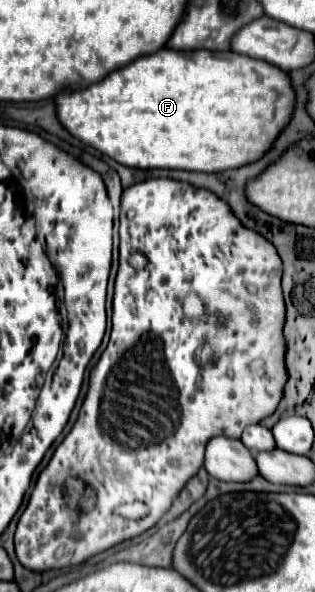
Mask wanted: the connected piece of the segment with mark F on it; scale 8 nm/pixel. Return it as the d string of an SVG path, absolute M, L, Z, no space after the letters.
M161 48L153 54L147 54L147 56L141 56L137 58L135 62L119 68L119 70L113 70L109 76L105 76L103 80L83 88L83 90L61 90L59 96L53 98L55 100L55 110L57 110L57 120L59 124L77 140L81 140L83 144L87 146L93 146L95 150L99 150L101 154L117 160L119 164L123 166L129 166L129 168L141 168L141 170L147 170L147 168L167 168L167 170L195 170L195 172L223 172L223 170L229 170L229 168L239 168L241 164L249 164L249 162L255 162L259 160L273 144L273 140L277 138L277 134L281 132L281 128L289 122L291 118L291 112L293 112L293 100L295 100L295 94L289 86L289 76L263 62L263 60L255 60L255 58L249 58L249 56L243 56L243 54L235 54L235 52L211 52L211 50L193 50L193 52L181 52L181 50L171 50L171 48Z

